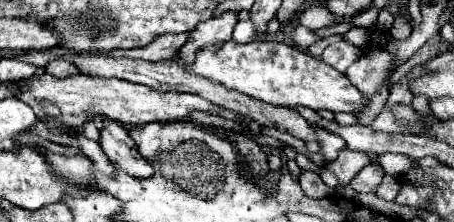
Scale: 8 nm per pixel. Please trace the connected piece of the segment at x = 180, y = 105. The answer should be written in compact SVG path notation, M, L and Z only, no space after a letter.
M44 73L44 77L40 77L40 79L32 77L30 81L20 81L20 85L22 85L20 99L26 101L38 117L42 117L42 107L38 101L48 99L50 103L54 103L62 111L60 121L64 125L72 125L78 129L86 121L92 121L94 115L118 121L126 127L138 127L138 125L152 123L152 121L172 121L172 119L182 121L192 111L210 111L210 113L220 115L224 119L240 121L238 113L234 113L230 109L222 109L222 107L218 107L198 95L176 93L176 91L156 91L146 85L126 83L122 79L102 79L102 77L96 79L96 77L86 77L86 75L72 75L72 77L64 77L64 79L54 79L52 75Z

